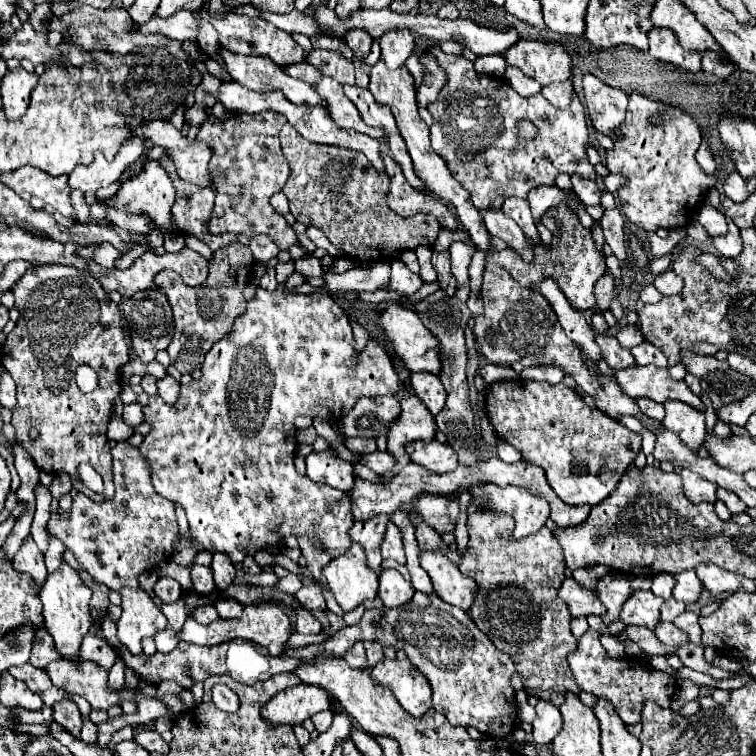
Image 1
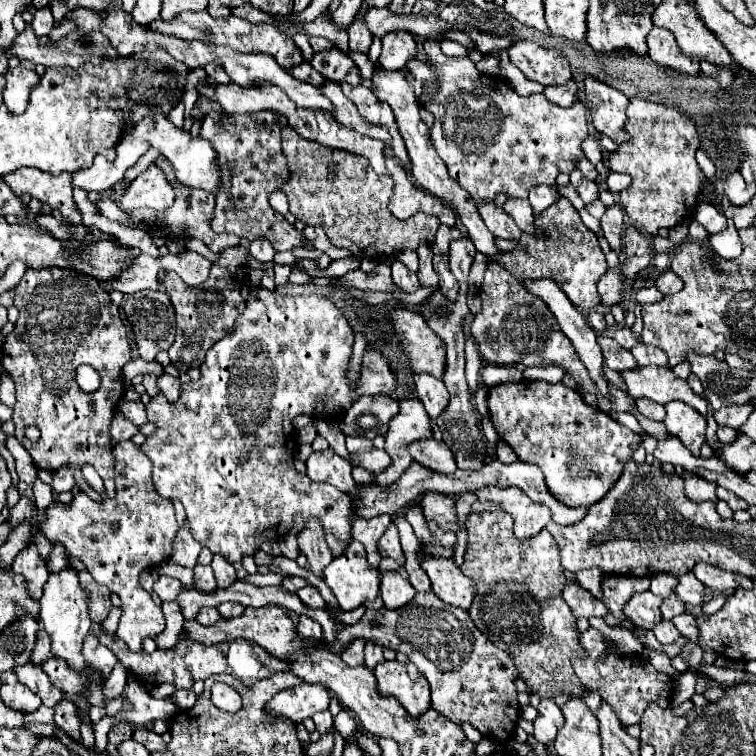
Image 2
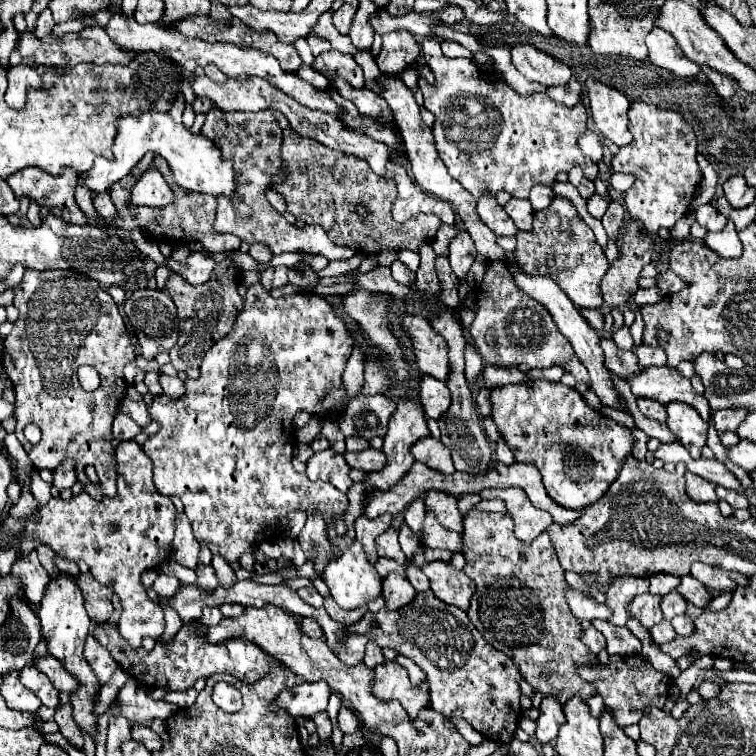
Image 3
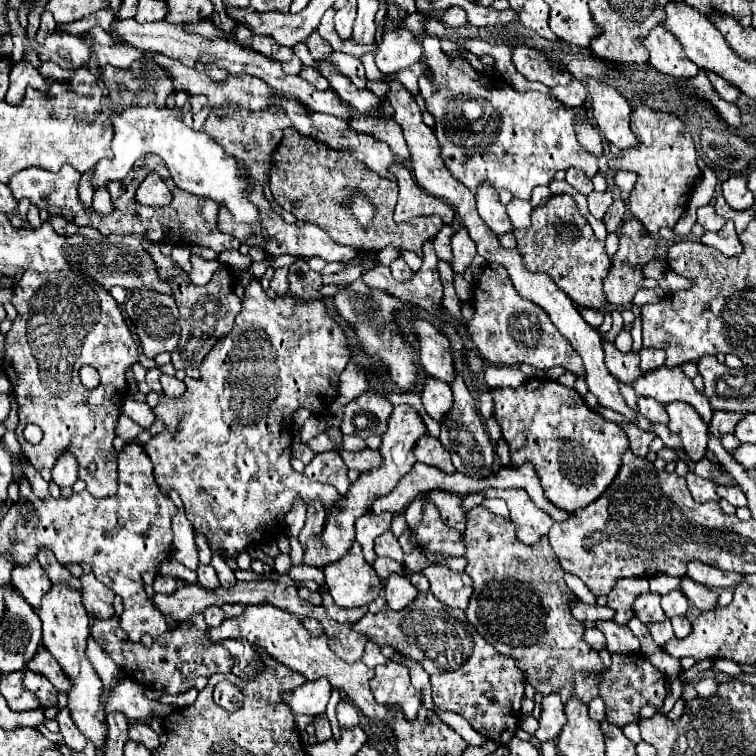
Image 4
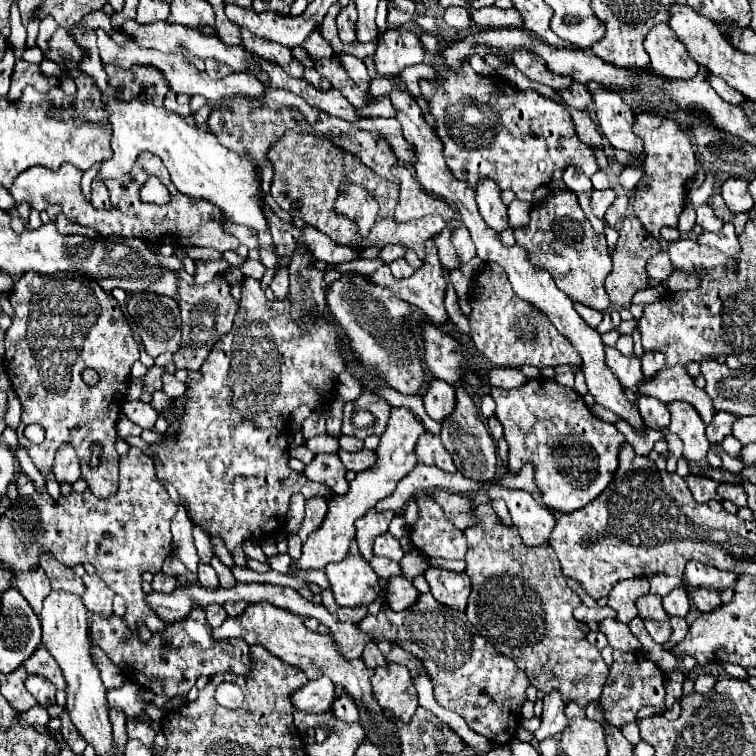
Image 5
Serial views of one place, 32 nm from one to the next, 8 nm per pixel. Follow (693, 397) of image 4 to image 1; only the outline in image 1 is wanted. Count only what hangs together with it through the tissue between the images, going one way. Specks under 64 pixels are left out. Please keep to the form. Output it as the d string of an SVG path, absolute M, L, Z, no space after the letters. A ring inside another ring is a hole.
M650 364L642 368L640 366L624 368L622 372L614 372L614 374L618 384L624 388L624 392L630 398L650 398L660 404L664 404L666 400L680 400L700 412L706 410L704 402L690 392L686 382L670 378L666 368L656 368L654 364Z

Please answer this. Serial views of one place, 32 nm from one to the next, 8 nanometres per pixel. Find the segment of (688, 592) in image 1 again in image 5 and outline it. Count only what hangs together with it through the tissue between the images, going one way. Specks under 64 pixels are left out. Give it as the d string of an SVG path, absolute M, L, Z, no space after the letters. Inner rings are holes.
M684 584L684 588L692 594L694 606L700 612L712 612L722 604L720 602L720 592L716 592L712 588L690 588L690 584Z

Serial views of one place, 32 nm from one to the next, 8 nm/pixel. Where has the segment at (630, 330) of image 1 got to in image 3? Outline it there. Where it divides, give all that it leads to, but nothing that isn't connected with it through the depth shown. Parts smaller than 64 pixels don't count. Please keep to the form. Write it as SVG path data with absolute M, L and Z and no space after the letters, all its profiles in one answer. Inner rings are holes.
M624 326L622 330L618 330L618 332L612 336L612 340L618 344L620 350L632 350L632 346L634 346L634 340L632 340L630 330L628 330L626 326Z

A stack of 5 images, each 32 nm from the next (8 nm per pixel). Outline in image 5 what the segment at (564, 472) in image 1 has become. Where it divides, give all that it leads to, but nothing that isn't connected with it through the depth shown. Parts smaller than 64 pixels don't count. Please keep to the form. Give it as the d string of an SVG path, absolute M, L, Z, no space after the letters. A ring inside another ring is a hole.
M536 378L512 390L492 388L490 396L496 402L496 418L504 426L508 442L508 472L518 474L530 462L546 506L570 514L584 508L610 484L624 436L614 424L592 416L576 390L560 386L556 380Z

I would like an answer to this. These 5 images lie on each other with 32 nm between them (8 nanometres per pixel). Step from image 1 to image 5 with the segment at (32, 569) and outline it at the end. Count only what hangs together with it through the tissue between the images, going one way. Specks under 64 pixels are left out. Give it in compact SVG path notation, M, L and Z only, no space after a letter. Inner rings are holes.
M34 570L34 572L18 572L16 578L16 588L22 592L22 596L28 600L32 610L40 616L42 610L42 600L50 592L50 580L46 578L44 570Z

